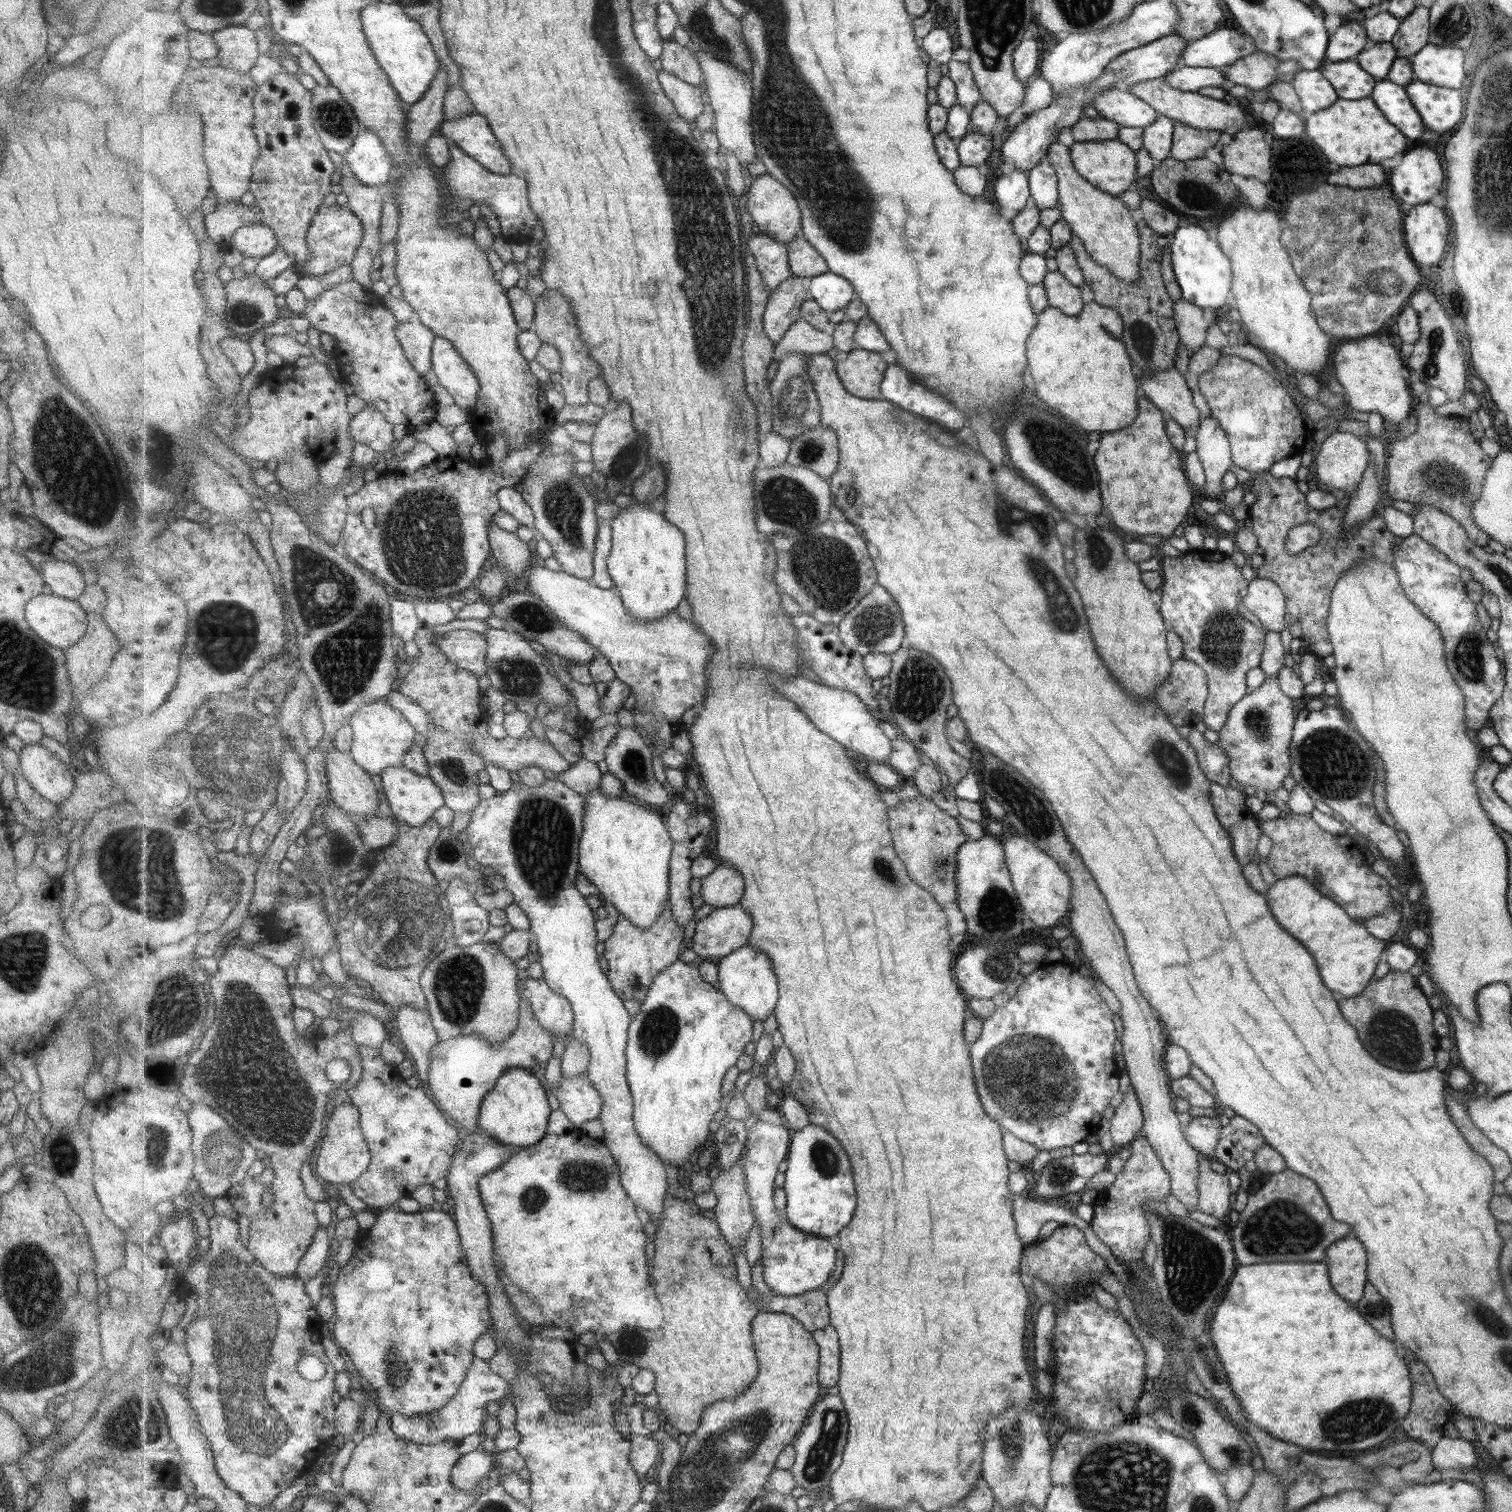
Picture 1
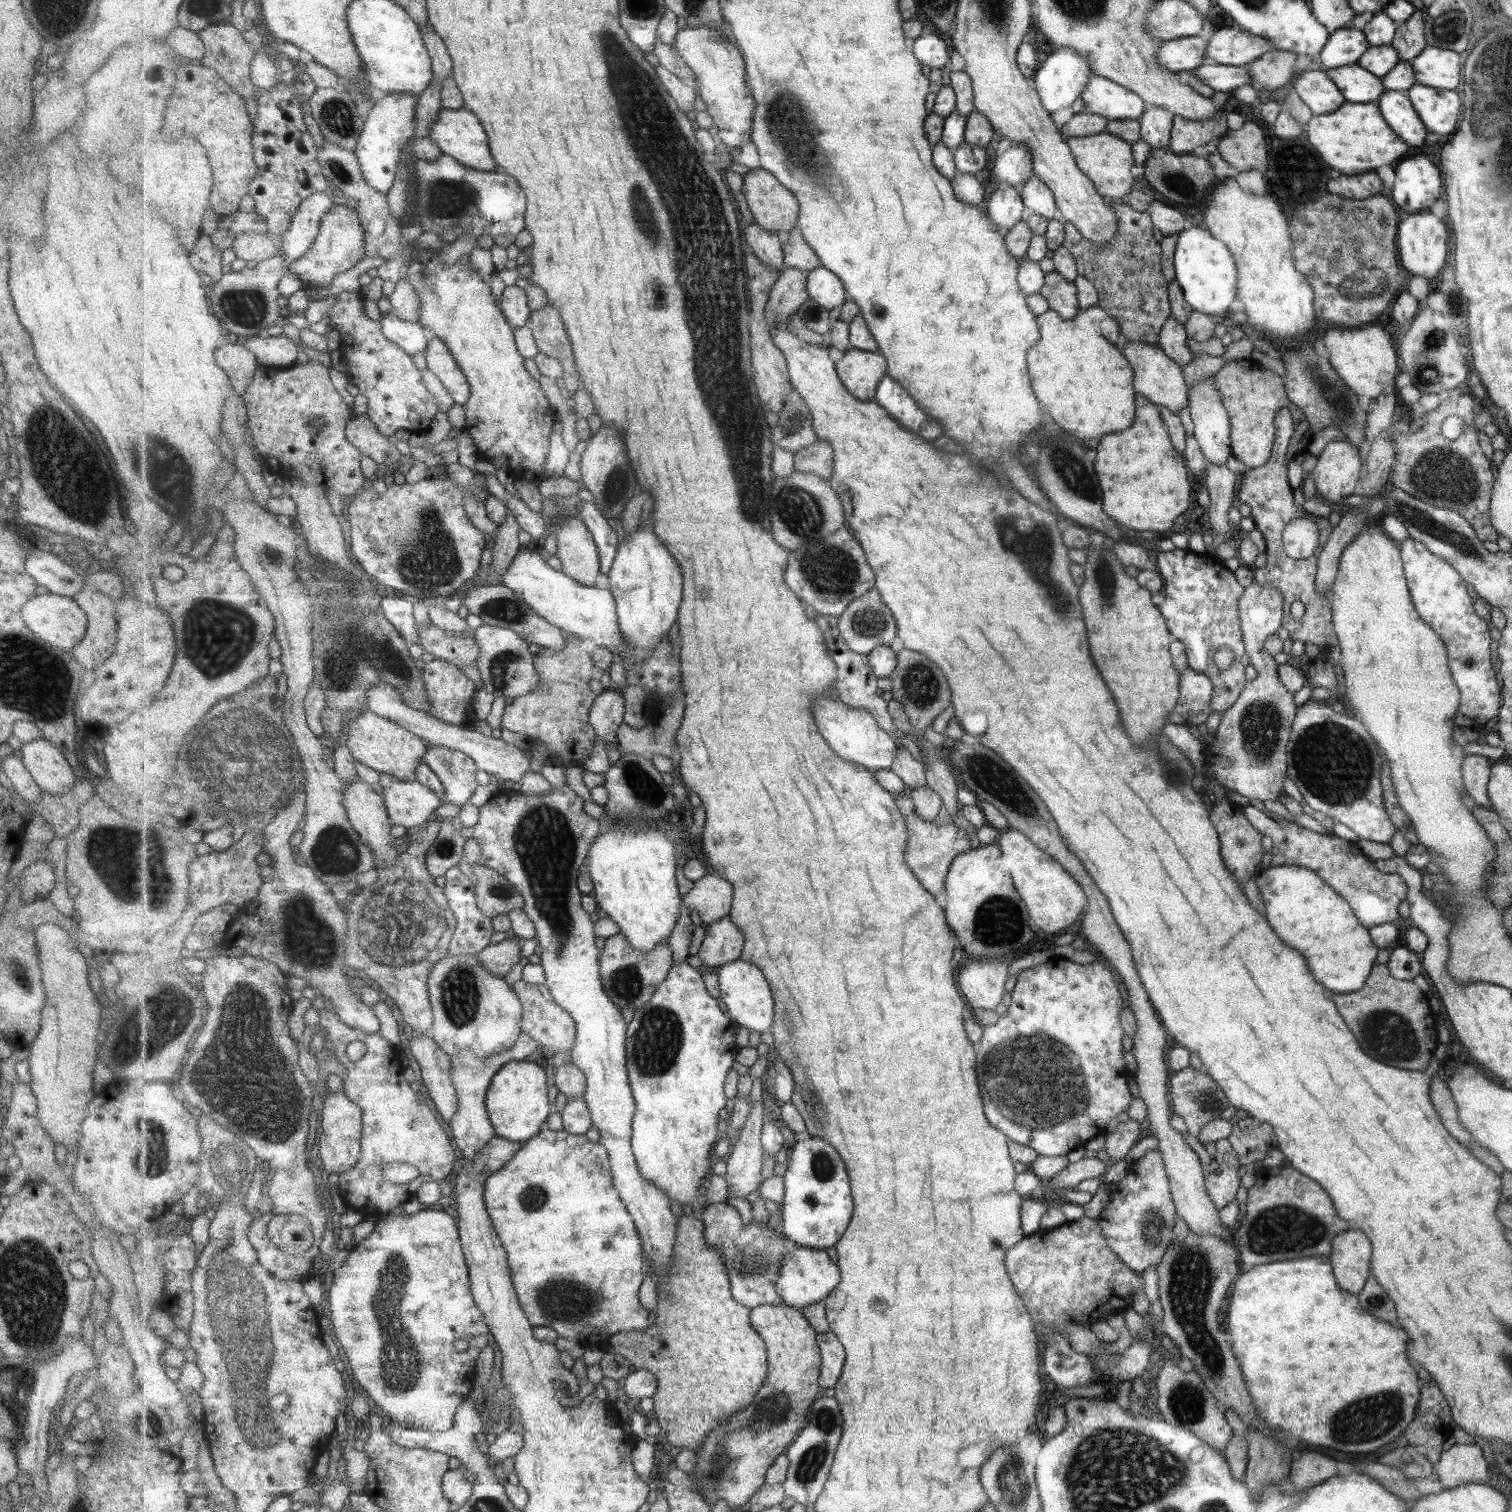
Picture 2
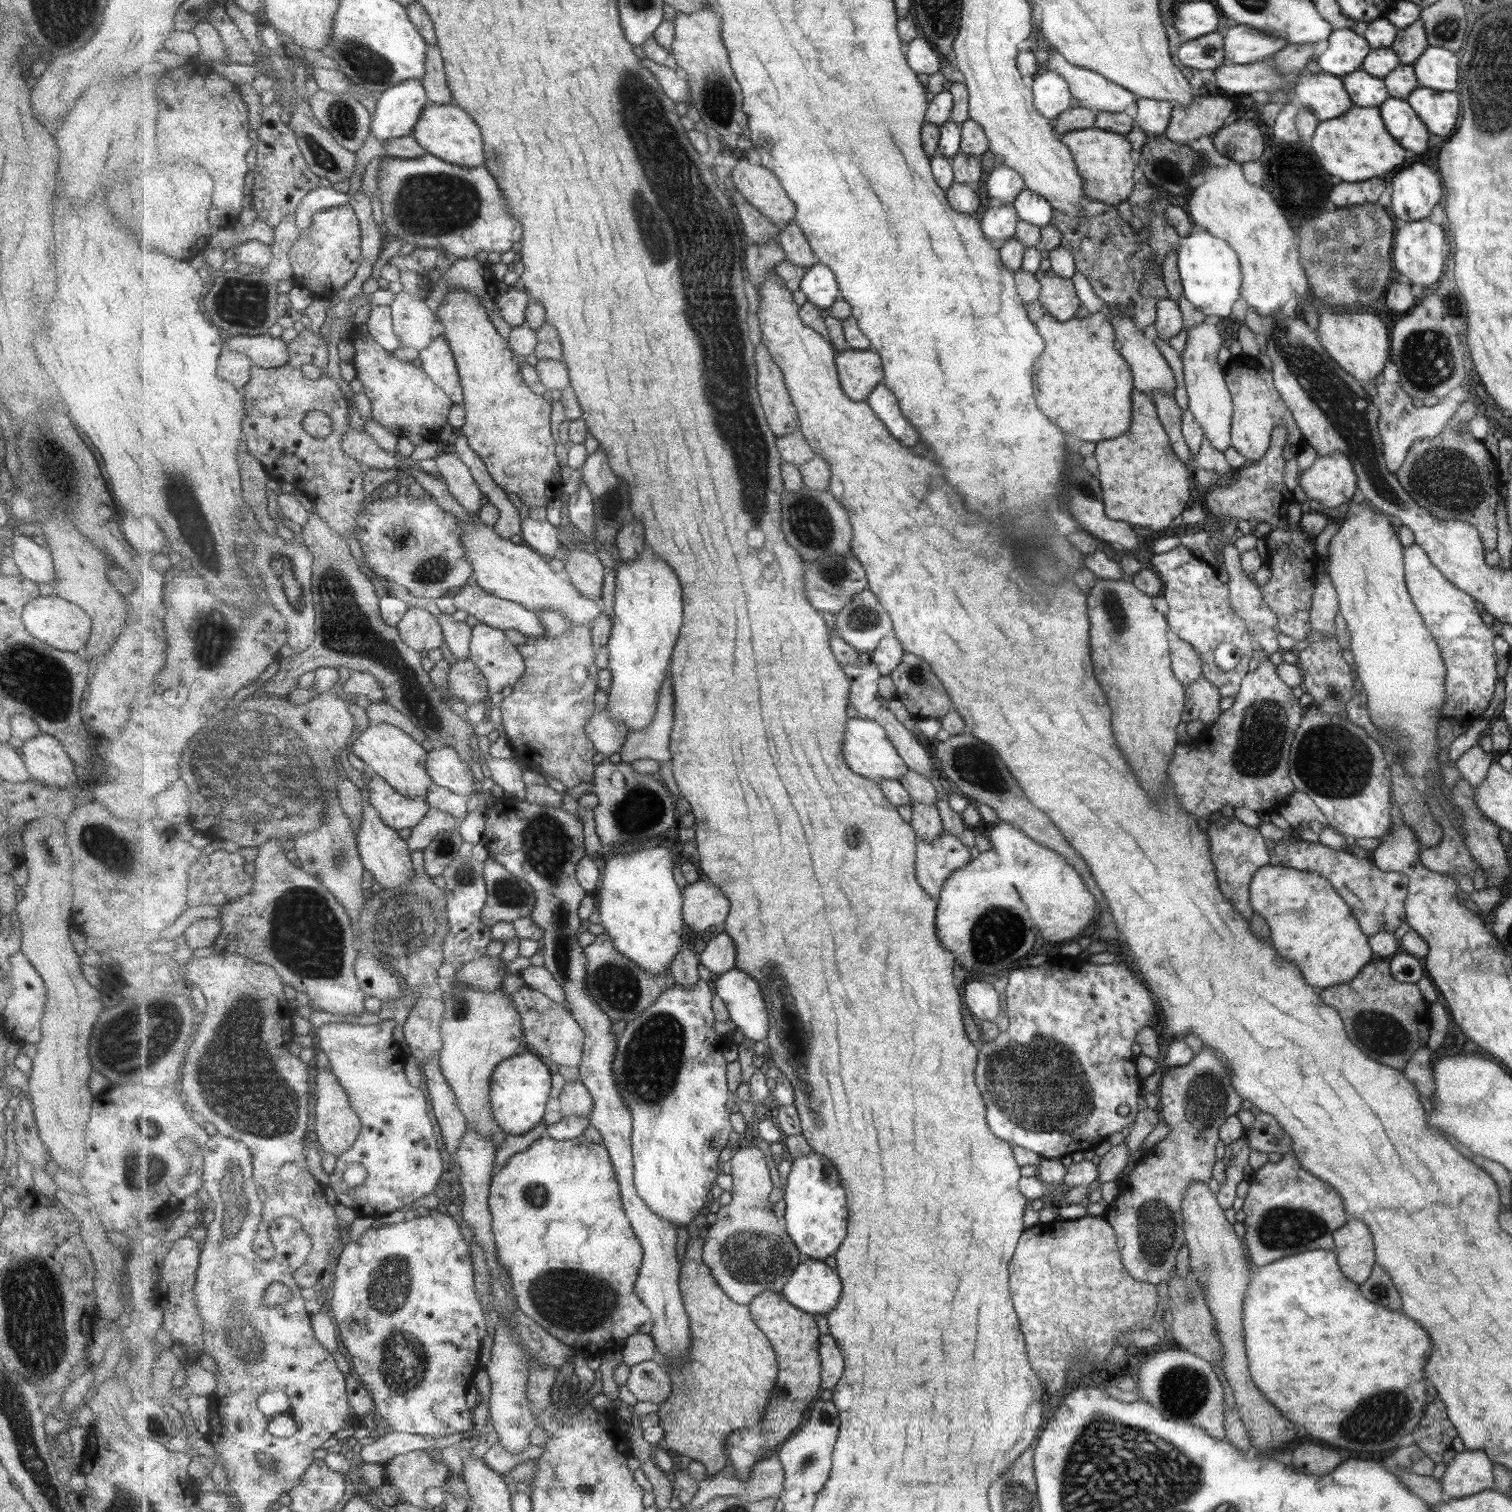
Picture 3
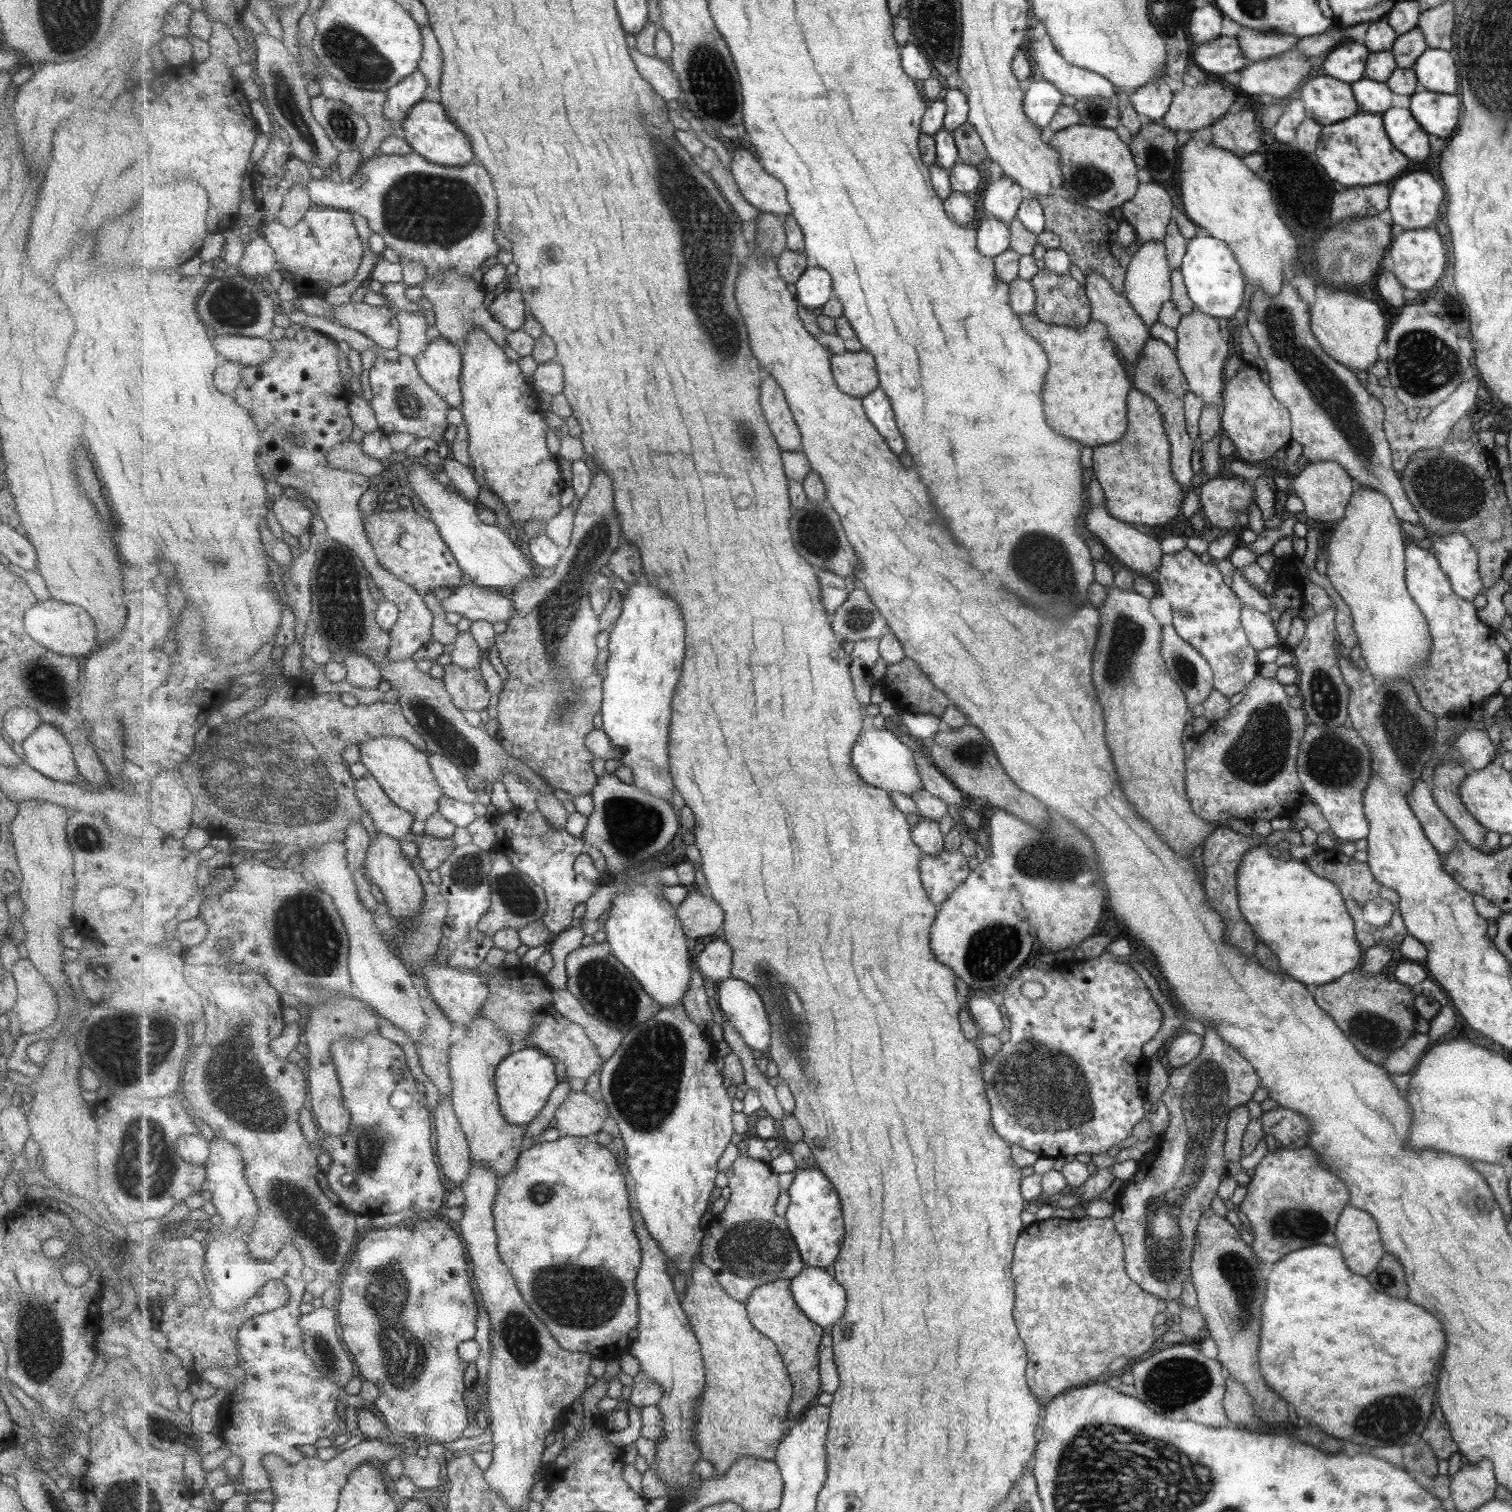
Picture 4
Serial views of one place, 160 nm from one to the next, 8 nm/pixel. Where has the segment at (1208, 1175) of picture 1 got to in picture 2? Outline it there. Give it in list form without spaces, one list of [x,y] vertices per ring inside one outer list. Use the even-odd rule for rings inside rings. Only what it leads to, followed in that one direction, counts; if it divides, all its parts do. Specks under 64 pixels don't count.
[[[1227,1139],[1214,1142],[1216,1153],[1212,1158],[1218,1170],[1215,1173],[1206,1173],[1206,1188],[1208,1195],[1211,1196],[1212,1203],[1217,1209],[1226,1207],[1227,1204],[1234,1202],[1235,1192],[1239,1188],[1239,1161],[1237,1153],[1230,1146]]]

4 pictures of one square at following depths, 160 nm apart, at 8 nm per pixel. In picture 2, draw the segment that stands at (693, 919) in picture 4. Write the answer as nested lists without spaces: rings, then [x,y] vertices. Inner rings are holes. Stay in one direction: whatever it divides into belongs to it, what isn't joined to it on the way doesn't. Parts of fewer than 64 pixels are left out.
[[[707,875],[701,880],[694,883],[694,887],[684,897],[684,904],[686,904],[689,911],[694,910],[700,916],[702,925],[707,926],[729,917],[733,910],[735,887],[731,885],[730,881],[717,875]]]

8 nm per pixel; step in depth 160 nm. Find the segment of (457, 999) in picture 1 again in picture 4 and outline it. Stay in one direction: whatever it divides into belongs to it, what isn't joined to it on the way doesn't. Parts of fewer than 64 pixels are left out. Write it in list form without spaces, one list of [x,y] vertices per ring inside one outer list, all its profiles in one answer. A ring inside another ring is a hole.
[[[484,1014],[476,1016],[474,1022],[461,1030],[454,1037],[454,1047],[450,1050],[451,1074],[454,1078],[454,1091],[452,1094],[452,1103],[456,1115],[462,1124],[463,1132],[466,1132],[466,1138],[472,1152],[472,1160],[478,1164],[484,1164],[492,1168],[492,1171],[498,1176],[505,1177],[513,1174],[518,1169],[518,1158],[523,1151],[523,1142],[525,1142],[527,1126],[512,1125],[506,1116],[503,1116],[500,1105],[500,1096],[496,1085],[496,1072],[498,1066],[513,1052],[517,1047],[510,1041],[508,1036],[502,1033],[502,1030]]]

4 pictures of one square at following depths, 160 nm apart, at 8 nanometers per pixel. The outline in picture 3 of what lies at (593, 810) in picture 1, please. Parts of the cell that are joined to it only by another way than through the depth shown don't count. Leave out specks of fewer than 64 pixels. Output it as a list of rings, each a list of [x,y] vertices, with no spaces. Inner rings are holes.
[[[659,845],[653,849],[631,852],[629,854],[609,854],[605,860],[602,883],[594,898],[600,913],[601,925],[614,940],[615,946],[637,966],[651,974],[664,974],[671,971],[673,961],[683,950],[684,935],[688,932],[684,918],[684,894],[673,876],[675,857],[671,850]]]

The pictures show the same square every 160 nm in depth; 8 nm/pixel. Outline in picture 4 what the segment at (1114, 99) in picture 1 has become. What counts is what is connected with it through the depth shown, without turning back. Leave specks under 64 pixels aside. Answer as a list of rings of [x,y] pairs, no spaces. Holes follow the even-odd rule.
[[[1047,35],[1029,42],[1028,51],[1043,80],[1053,84],[1062,94],[1069,94],[1075,99],[1090,96],[1107,98],[1116,92],[1116,87],[1106,77],[1064,61]]]

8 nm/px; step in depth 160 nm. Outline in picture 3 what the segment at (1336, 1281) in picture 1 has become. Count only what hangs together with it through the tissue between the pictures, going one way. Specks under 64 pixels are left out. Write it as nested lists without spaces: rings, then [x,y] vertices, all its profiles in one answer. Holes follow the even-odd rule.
[[[1348,1216],[1333,1234],[1333,1251],[1337,1256],[1338,1267],[1358,1285],[1369,1278],[1376,1262],[1371,1235],[1363,1222]]]

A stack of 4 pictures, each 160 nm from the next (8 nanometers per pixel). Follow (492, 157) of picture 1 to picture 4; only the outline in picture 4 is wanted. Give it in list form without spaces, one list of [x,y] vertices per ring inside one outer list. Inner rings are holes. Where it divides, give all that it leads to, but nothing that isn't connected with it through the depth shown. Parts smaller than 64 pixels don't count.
[[[421,101],[415,104],[408,112],[406,120],[402,122],[400,134],[407,139],[415,152],[418,152],[433,164],[463,167],[476,161],[471,140],[463,134],[463,131],[456,124],[451,122],[440,101]]]

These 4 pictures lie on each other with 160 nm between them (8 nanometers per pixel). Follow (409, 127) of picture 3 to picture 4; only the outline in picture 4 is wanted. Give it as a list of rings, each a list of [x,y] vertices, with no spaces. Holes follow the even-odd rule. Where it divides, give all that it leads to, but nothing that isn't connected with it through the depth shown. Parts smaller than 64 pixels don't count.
[[[417,69],[399,84],[388,90],[388,101],[386,102],[386,117],[397,128],[406,120],[408,112],[425,98],[425,90],[430,87],[428,78]]]

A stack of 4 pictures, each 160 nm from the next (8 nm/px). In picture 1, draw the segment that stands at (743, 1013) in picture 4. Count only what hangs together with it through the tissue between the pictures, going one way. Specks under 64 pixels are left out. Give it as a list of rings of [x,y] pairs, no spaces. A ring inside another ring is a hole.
[[[747,944],[741,950],[721,959],[718,965],[720,968],[720,988],[737,1008],[759,1022],[767,1020],[773,1012],[776,1012],[780,999],[779,979],[774,964],[764,952]]]

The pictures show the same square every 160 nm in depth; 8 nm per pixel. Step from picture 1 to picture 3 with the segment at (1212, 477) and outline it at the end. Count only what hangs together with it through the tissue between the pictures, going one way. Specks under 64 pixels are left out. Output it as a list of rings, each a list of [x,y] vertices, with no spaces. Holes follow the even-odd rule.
[[[1204,321],[1186,328],[1185,334],[1185,346],[1180,348],[1179,353],[1189,412],[1201,426],[1203,438],[1215,450],[1226,451],[1230,447],[1230,417],[1233,415],[1233,399],[1226,388],[1226,378],[1223,378],[1223,372],[1215,360],[1221,346],[1221,336],[1216,326],[1209,326]]]

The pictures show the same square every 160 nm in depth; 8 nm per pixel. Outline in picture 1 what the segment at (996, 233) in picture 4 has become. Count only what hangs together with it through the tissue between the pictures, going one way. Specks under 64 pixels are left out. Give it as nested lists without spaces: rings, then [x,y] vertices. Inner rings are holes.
[[[1016,168],[1007,176],[1001,175],[994,182],[993,200],[1007,220],[1013,220],[1019,214],[1029,197],[1027,174]]]

